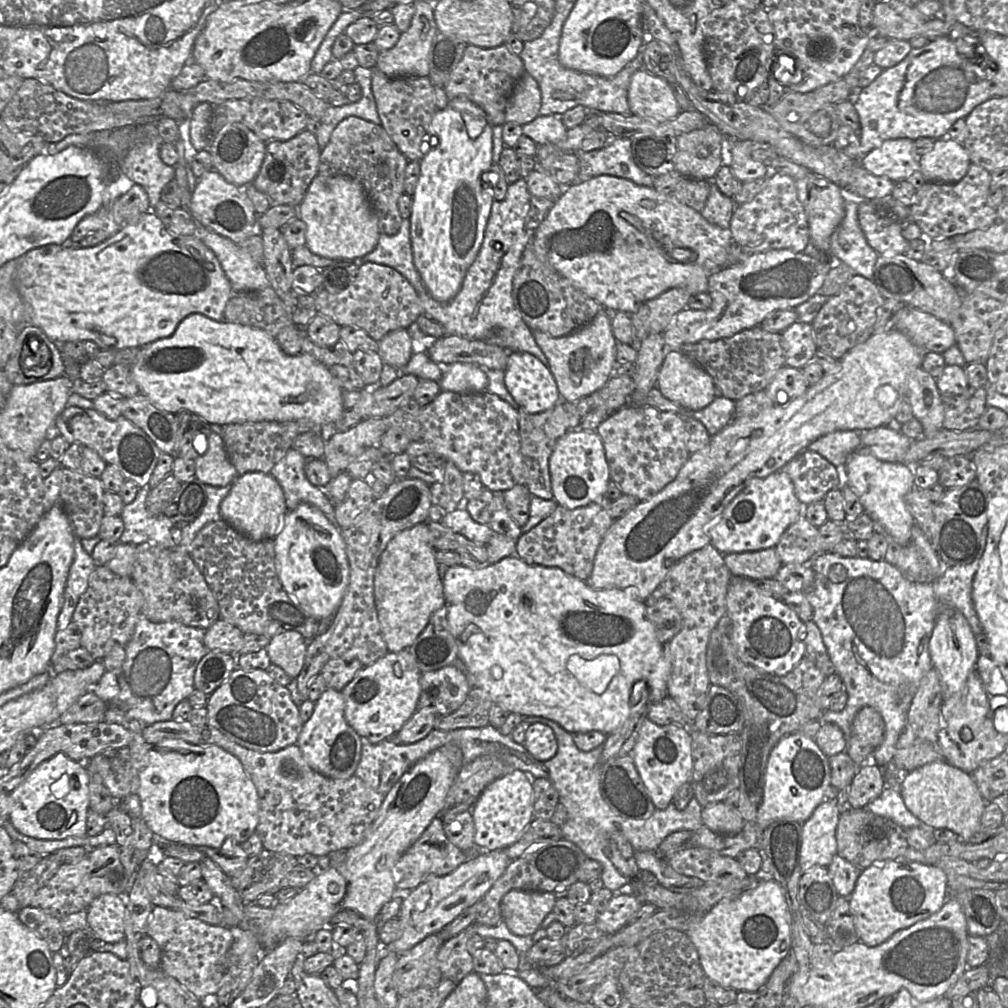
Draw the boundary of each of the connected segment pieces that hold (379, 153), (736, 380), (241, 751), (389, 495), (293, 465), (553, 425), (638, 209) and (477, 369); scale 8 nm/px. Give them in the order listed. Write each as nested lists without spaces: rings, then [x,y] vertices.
[[[350,116],[338,123],[321,151],[318,174],[344,175],[360,183],[378,219],[380,233],[394,235],[403,220],[398,210],[398,200],[404,193],[407,164],[407,158],[381,125]]]
[[[760,326],[744,329],[726,338],[686,344],[680,351],[712,377],[724,397],[735,401],[765,390],[777,371],[785,365],[781,333],[768,332]]]
[[[188,720],[155,722],[144,727],[142,736],[151,745],[165,739],[181,739],[195,745],[217,745],[237,757],[248,776],[253,781],[259,797],[259,822],[256,832],[260,836],[264,849],[290,854],[296,857],[305,854],[327,855],[331,851],[349,849],[358,845],[377,817],[385,794],[381,794],[355,774],[348,779],[328,778],[313,770],[304,760],[297,744],[289,745],[276,752],[259,752],[241,746],[223,735],[217,729],[208,726],[196,726]]]
[[[416,478],[397,479],[382,497],[373,500],[352,526],[340,529],[348,558],[349,583],[332,625],[325,633],[316,635],[307,647],[303,668],[296,678],[303,701],[308,698],[311,680],[321,672],[328,660],[357,659],[366,667],[388,653],[374,598],[376,567],[388,542],[396,534],[428,521],[431,505],[430,485]]]
[[[291,447],[269,473],[282,488],[288,511],[306,502],[317,507],[335,527],[339,527],[334,506],[324,490],[312,485],[305,475],[304,467],[307,460],[308,458]]]
[[[560,397],[559,401],[551,408],[539,413],[529,413],[523,407],[515,409],[518,412],[520,451],[526,466],[526,486],[531,495],[536,495],[543,499],[553,499],[549,458],[556,441],[567,431],[571,430],[568,428],[564,400]]]
[[[600,175],[581,183],[573,183],[571,186],[563,186],[563,194],[554,202],[545,219],[536,229],[533,244],[541,247],[550,264],[572,284],[584,292],[590,298],[596,300],[604,308],[612,308],[617,311],[636,312],[640,305],[653,299],[670,288],[687,289],[692,296],[698,293],[708,293],[709,277],[724,268],[730,246],[733,244],[730,229],[723,229],[709,223],[701,214],[693,208],[679,202],[672,194],[664,194],[653,187],[640,186],[634,182],[611,175]]]
[[[456,362],[444,367],[438,382],[441,391],[457,393],[477,393],[487,391],[486,370],[474,363]]]

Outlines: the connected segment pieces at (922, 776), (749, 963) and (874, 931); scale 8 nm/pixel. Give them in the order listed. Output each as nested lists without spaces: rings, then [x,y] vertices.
[[[945,760],[935,761],[908,772],[899,791],[908,810],[928,826],[934,829],[950,829],[964,842],[970,842],[978,832],[987,802],[982,798],[972,775]]]
[[[774,880],[761,881],[749,890],[726,890],[725,897],[685,933],[695,946],[704,975],[721,987],[736,992],[758,992],[774,969],[787,956],[792,944],[792,916],[780,885]]]
[[[898,857],[874,862],[863,869],[848,899],[860,941],[874,947],[889,939],[898,930],[908,928],[939,911],[950,893],[947,876],[942,869],[932,864]]]

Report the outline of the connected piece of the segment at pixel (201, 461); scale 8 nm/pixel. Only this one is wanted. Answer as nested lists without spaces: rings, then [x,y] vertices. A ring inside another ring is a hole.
[[[212,431],[207,438],[207,451],[195,459],[196,478],[215,487],[233,484],[239,475],[229,459],[221,433]]]

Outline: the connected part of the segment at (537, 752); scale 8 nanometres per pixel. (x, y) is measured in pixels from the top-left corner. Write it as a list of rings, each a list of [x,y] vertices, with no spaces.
[[[535,722],[525,730],[525,748],[540,761],[546,761],[555,756],[558,742],[553,729],[544,723]]]

